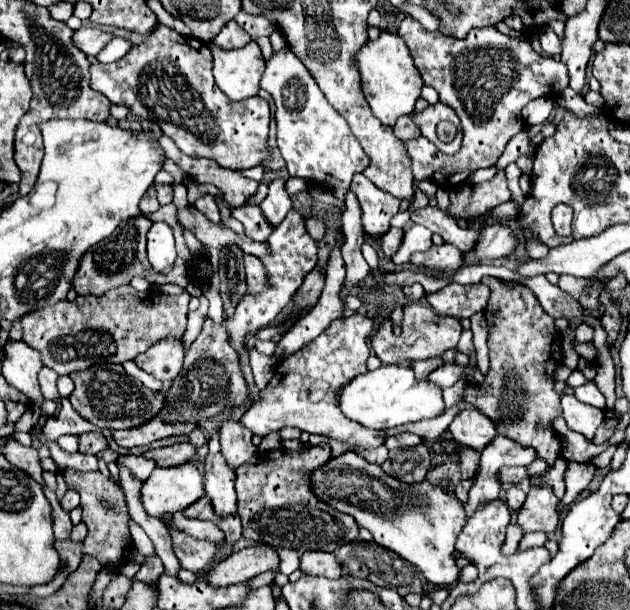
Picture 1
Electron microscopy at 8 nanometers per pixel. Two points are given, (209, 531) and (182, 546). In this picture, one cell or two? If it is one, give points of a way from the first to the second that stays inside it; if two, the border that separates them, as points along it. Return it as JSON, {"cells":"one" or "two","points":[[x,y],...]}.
{"cells":"two","points":[[172,515],[172,527],[174,529],[186,532],[187,534],[190,534],[191,536],[198,538],[199,540],[209,541],[217,544]]}

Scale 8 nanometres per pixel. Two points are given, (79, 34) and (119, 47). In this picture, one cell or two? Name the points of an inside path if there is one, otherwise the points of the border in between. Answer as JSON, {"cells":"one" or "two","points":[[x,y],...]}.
{"cells":"two","points":[[95,56],[112,40],[113,37]]}

